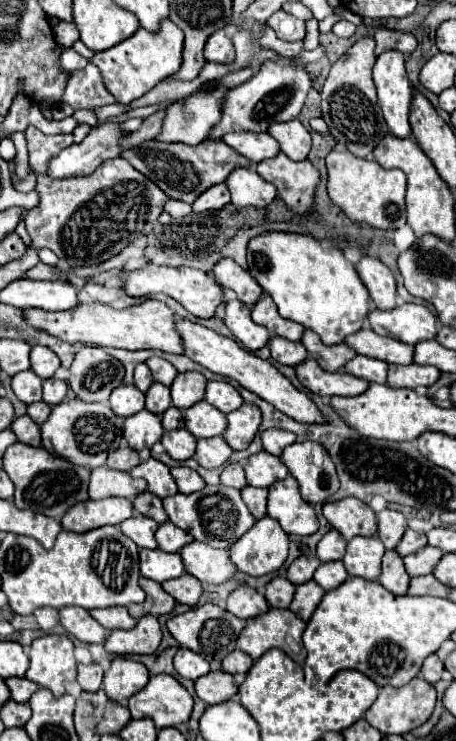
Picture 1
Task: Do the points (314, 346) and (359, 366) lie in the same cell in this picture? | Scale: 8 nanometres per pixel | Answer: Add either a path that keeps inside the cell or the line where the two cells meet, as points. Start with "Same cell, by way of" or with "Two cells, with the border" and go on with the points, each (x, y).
Two cells, with the border (343, 370), (344, 365), (346, 365), (348, 361), (351, 361), (357, 354)

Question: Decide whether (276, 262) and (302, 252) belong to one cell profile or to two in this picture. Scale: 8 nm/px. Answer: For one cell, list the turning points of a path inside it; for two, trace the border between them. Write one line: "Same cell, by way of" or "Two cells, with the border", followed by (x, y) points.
Same cell, by way of (289, 257)

